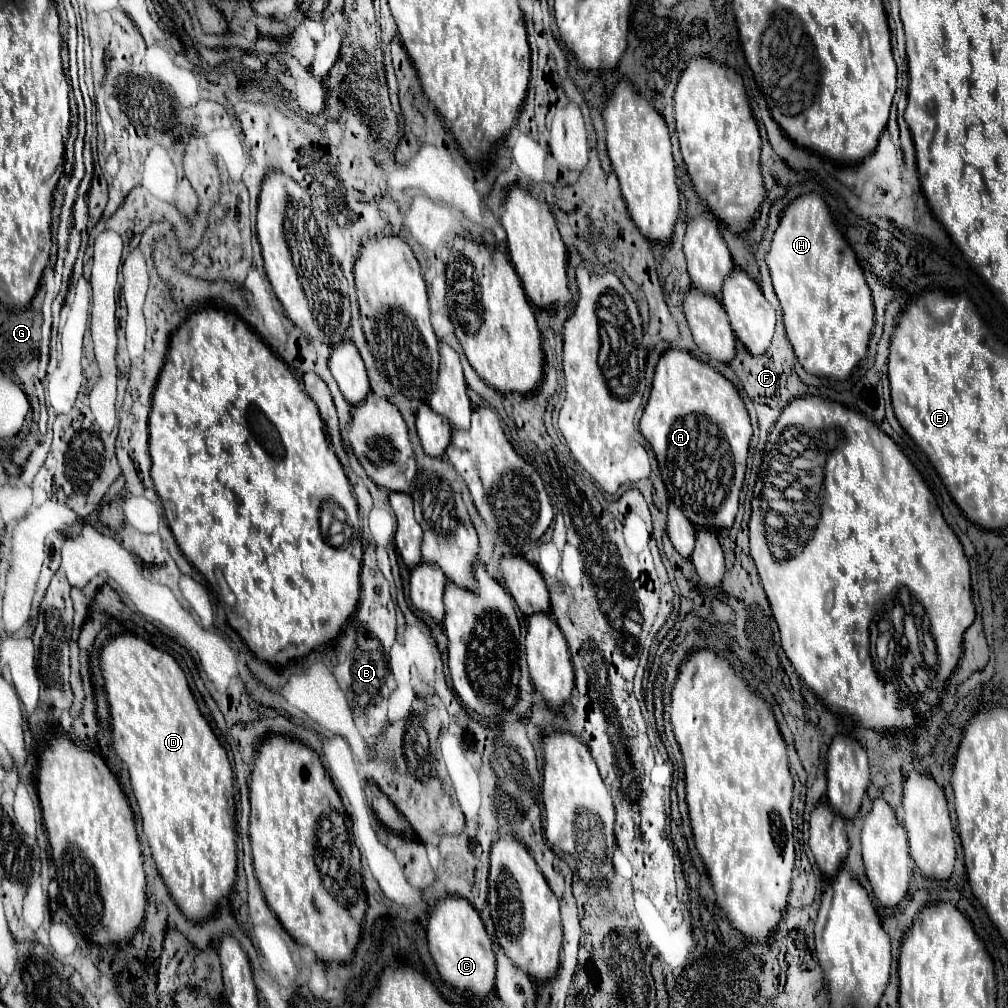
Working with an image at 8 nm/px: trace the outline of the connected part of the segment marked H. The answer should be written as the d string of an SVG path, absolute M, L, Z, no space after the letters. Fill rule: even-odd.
M805 193L797 197L781 215L779 227L773 233L771 245L765 255L767 267L773 277L773 287L783 309L787 337L805 371L819 377L847 379L853 367L865 357L867 343L873 329L875 313L873 313L871 289L857 263L855 251L851 251L851 255L847 251L851 251L851 245L837 229L823 197L819 193Z

